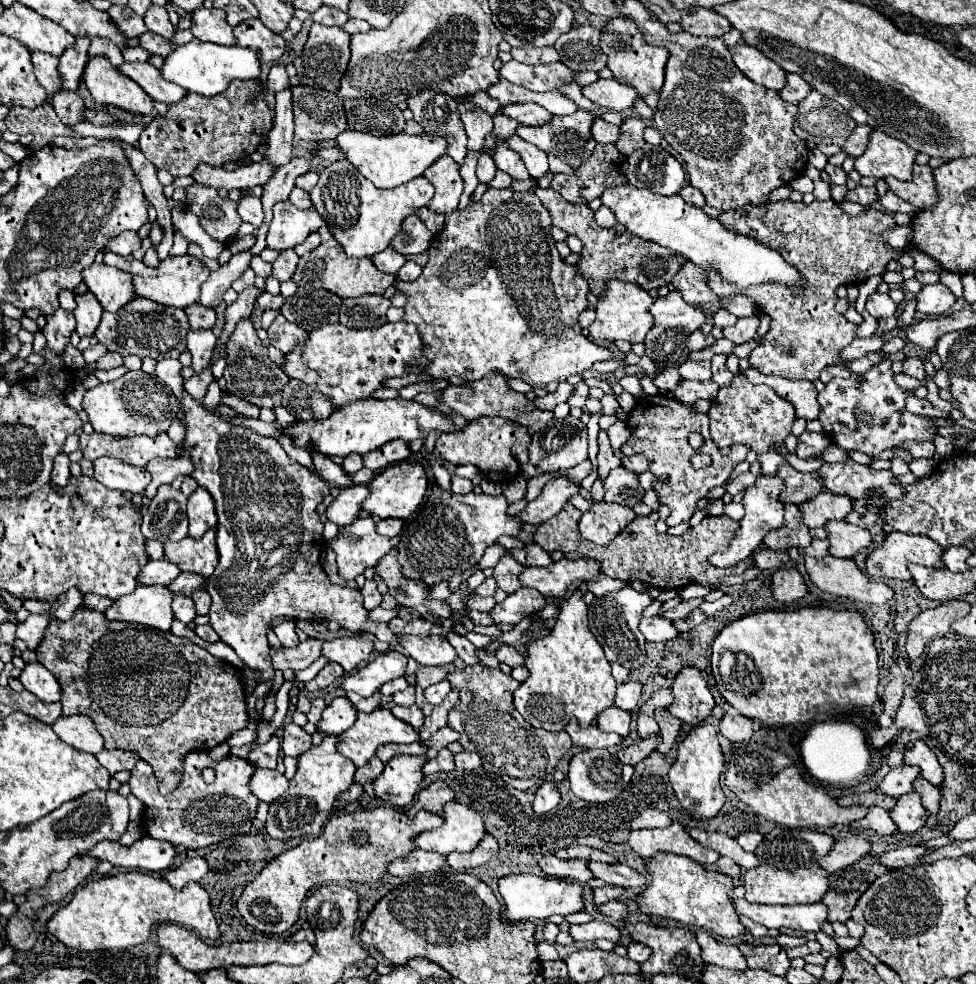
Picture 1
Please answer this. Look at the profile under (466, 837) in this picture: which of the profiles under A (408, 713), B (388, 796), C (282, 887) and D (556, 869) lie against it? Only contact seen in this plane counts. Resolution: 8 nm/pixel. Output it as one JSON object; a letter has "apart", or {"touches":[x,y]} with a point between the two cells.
{"A":"apart","B":"apart","C":{"touches":[416,838]},"D":"apart"}

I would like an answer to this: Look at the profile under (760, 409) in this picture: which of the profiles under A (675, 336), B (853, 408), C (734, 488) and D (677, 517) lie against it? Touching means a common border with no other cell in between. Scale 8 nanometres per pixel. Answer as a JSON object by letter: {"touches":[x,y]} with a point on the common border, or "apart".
{"A":"apart","B":"apart","C":"apart","D":{"touches":[709,431]}}

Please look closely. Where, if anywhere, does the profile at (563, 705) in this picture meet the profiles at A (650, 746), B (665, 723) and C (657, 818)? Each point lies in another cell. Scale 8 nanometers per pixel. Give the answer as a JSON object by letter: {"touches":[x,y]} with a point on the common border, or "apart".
{"A":"apart","B":"apart","C":"apart"}

